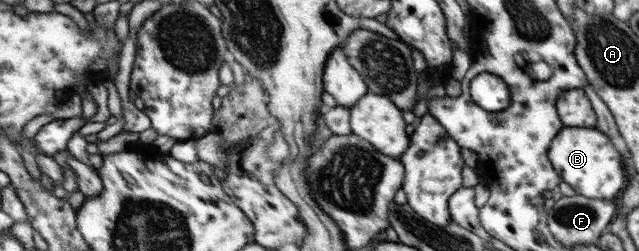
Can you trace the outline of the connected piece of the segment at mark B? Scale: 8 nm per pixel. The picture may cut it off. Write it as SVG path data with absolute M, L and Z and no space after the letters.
M561 128L552 138L548 149L549 162L565 184L569 184L576 195L587 199L608 201L623 188L623 170L617 150L611 146L607 136L593 128Z

